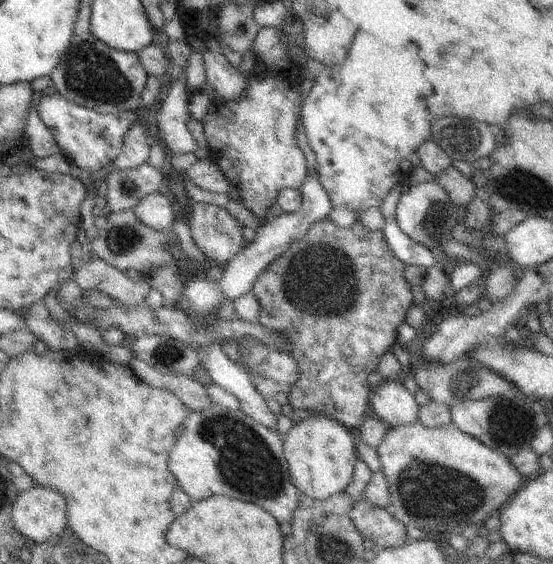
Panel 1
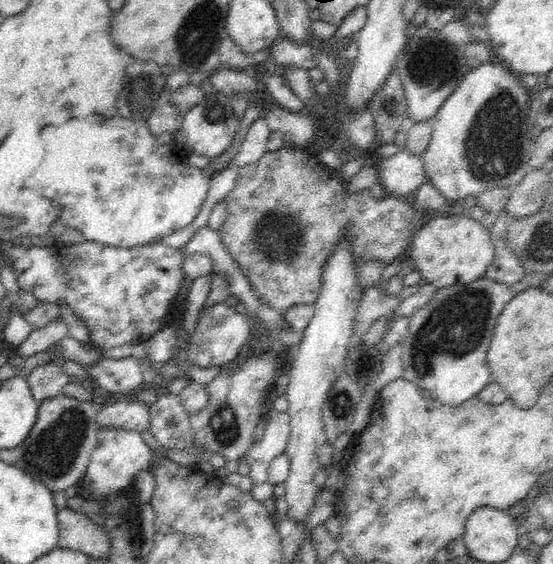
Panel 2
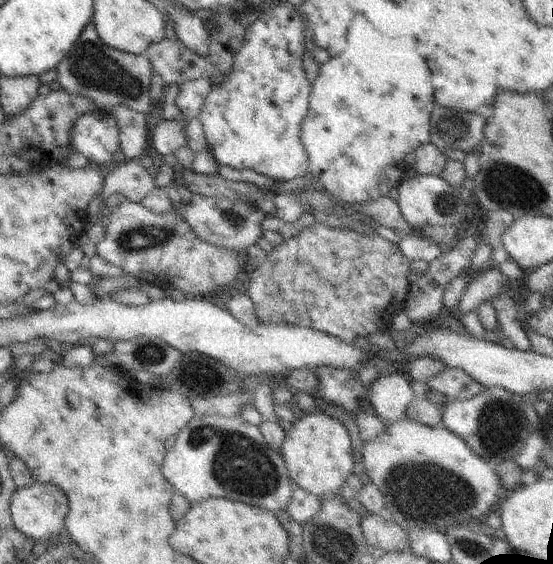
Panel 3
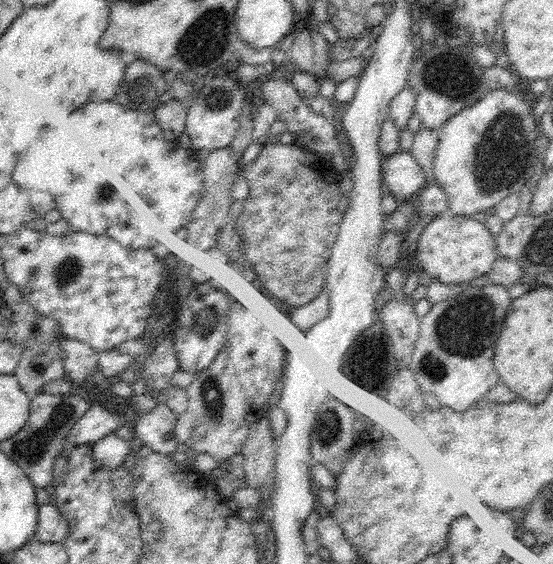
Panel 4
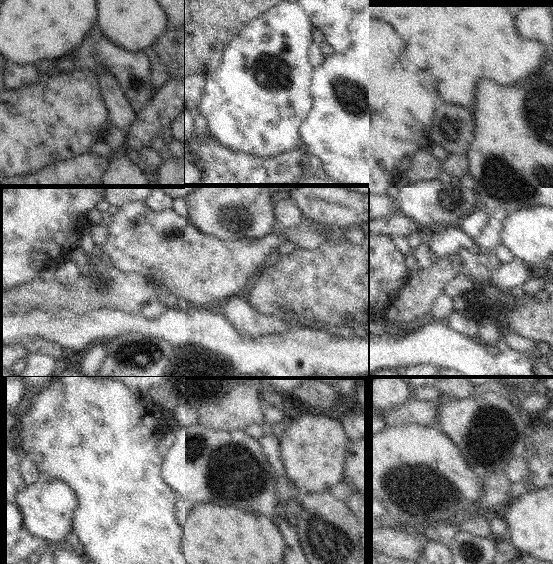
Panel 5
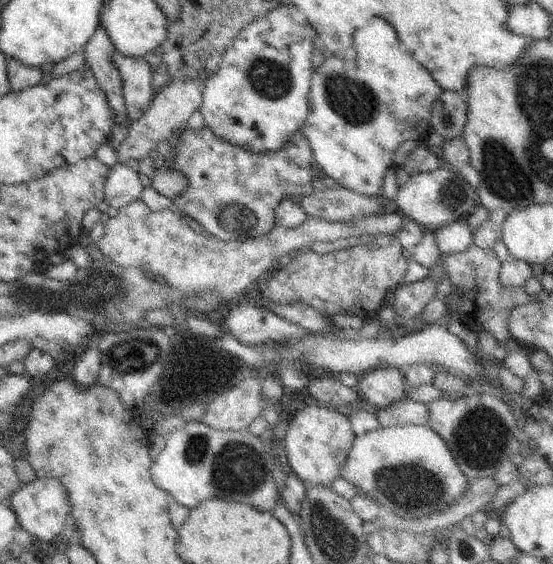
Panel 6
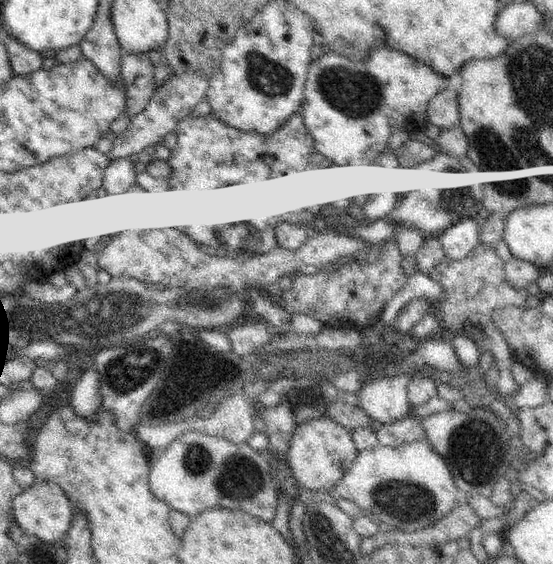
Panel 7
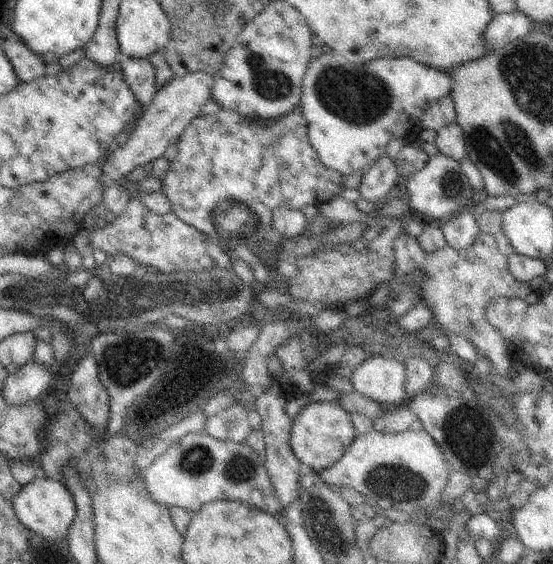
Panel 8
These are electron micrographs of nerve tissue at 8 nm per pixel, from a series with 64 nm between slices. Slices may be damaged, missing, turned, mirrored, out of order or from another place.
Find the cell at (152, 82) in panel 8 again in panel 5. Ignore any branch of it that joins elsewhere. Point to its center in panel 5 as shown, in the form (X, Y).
(132, 69)

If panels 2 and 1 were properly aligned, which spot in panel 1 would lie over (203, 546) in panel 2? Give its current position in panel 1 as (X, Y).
(8, 226)

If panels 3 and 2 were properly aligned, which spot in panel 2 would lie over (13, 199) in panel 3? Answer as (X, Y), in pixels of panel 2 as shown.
(177, 540)

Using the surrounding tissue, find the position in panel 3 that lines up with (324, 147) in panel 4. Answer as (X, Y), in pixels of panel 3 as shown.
(407, 309)

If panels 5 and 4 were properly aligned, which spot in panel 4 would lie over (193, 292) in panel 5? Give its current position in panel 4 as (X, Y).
(274, 370)

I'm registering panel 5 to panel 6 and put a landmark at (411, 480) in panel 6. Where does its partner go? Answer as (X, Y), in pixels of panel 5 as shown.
(415, 482)

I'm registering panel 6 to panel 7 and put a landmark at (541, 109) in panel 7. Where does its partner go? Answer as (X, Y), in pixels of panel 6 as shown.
(541, 112)

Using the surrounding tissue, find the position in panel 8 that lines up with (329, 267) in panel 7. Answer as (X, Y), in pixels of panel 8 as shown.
(327, 248)

